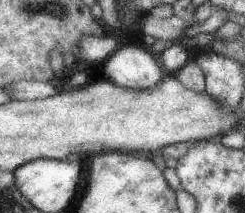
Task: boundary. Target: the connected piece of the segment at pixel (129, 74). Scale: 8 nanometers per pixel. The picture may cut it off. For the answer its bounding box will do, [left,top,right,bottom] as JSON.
[101,42,166,90]

